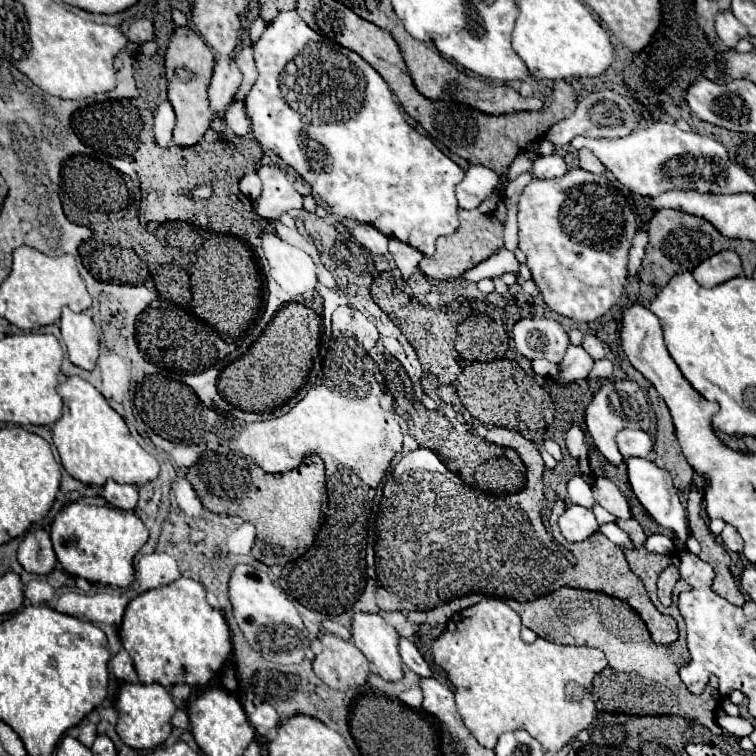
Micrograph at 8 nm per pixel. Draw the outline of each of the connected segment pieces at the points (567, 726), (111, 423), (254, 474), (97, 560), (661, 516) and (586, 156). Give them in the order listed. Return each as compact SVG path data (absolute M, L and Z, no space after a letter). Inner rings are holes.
M488 598L488 600L478 602L476 606L470 606L470 608L466 608L466 610L456 612L456 614L448 620L446 632L444 632L442 636L438 636L438 638L432 642L432 658L434 658L434 662L436 662L438 666L442 666L442 668L448 672L448 676L450 676L454 688L456 688L454 694L456 694L458 714L460 714L462 722L466 724L466 728L476 736L476 740L478 740L484 748L494 748L500 734L504 734L504 732L514 732L514 730L524 728L524 730L528 730L528 732L542 744L544 750L558 752L558 750L562 750L580 730L588 730L588 728L592 726L592 722L594 722L594 718L596 718L596 714L598 714L598 710L596 710L596 706L594 706L594 700L592 700L592 680L594 680L596 674L600 674L600 672L606 668L608 660L606 660L606 656L604 656L602 650L588 648L588 646L558 646L558 644L554 644L554 642L550 642L550 640L544 640L544 638L536 638L536 642L526 644L526 642L520 638L520 630L522 630L522 620L520 620L520 616L518 616L504 600L500 600L500 598Z
M70 376L58 386L58 394L64 400L62 418L52 426L54 446L58 448L64 470L84 482L102 486L108 478L118 484L146 484L158 478L160 466L132 436L122 416L110 408L106 398L84 378Z
M206 450L206 456L200 456L200 460L188 470L186 480L194 486L196 494L200 496L202 504L216 514L238 514L246 522L254 524L256 528L256 542L252 548L252 556L268 566L284 566L298 556L302 556L314 542L320 526L322 526L322 512L328 504L328 492L326 492L326 478L324 478L324 462L318 456L308 456L296 470L284 472L284 474L268 474L258 464L248 462L240 456L212 456L216 452Z
M96 498L76 500L76 502L64 506L56 514L56 518L52 522L52 546L54 546L56 558L62 564L62 568L72 576L80 576L80 578L86 578L88 582L96 582L96 584L128 588L134 582L134 556L146 544L148 528L132 510L128 510L128 512L118 510L118 508L108 506L106 502L92 504L90 500L96 500Z
M626 458L626 468L628 468L630 488L636 494L636 498L640 500L640 504L648 510L648 514L660 526L672 530L680 542L686 542L686 538L690 536L690 532L688 532L688 518L686 518L686 510L680 504L678 490L674 488L670 474L666 470L658 468L654 462L646 460L646 458Z
M582 148L582 150L578 150L578 166L582 168L582 170L588 170L588 172L592 172L592 174L604 174L604 164L590 152L590 150L586 150L586 148Z

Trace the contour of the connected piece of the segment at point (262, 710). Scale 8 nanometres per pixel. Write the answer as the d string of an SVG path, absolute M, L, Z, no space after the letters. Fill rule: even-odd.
M260 704L256 706L254 714L250 714L250 724L256 728L258 734L266 736L270 728L278 726L278 714L270 704Z

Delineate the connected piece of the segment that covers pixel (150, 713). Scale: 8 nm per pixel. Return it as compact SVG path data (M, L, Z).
M122 684L118 692L118 724L116 732L126 746L136 750L150 750L160 746L172 732L172 716L176 712L176 704L166 688L160 684Z

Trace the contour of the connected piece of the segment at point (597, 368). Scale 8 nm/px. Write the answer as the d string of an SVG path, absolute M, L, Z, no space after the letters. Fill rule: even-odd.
M606 358L598 360L598 362L594 362L590 378L610 378L612 370L614 370L614 364L610 360L606 360Z

